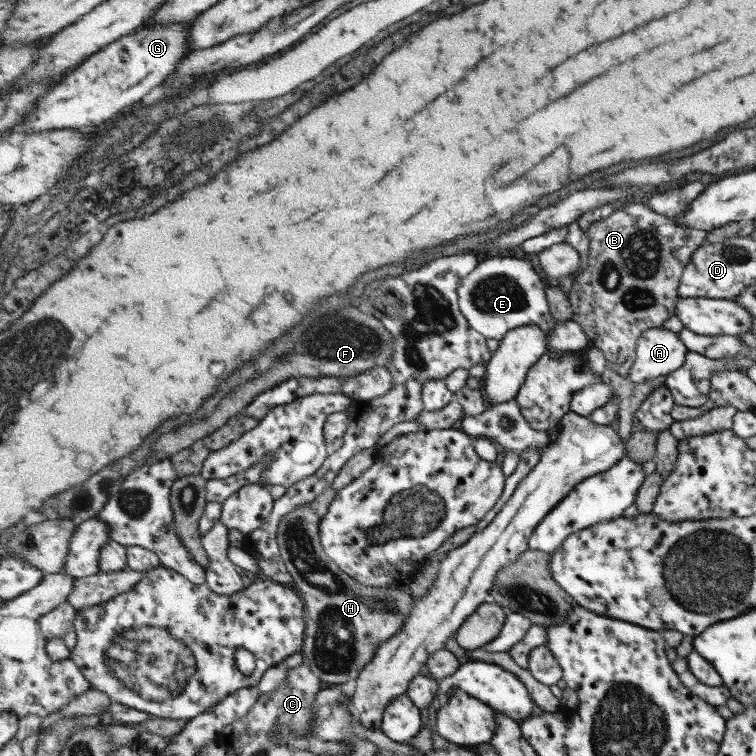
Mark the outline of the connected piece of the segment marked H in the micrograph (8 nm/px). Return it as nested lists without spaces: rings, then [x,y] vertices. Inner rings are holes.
[[[303,504],[294,508],[280,521],[278,542],[282,558],[294,578],[294,587],[303,595],[307,604],[307,636],[303,644],[302,654],[309,667],[321,677],[324,685],[351,686],[361,671],[371,663],[378,648],[391,639],[393,635],[403,631],[403,623],[413,609],[415,598],[403,592],[399,585],[375,588],[367,586],[349,576],[339,565],[327,555],[321,544],[322,517],[311,504]]]

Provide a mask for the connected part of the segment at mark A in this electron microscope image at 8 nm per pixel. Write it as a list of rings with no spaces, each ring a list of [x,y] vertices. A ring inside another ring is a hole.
[[[647,328],[638,340],[635,360],[627,372],[631,384],[643,384],[678,371],[687,350],[677,332],[665,328]]]

